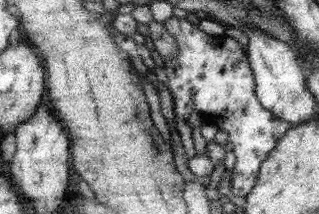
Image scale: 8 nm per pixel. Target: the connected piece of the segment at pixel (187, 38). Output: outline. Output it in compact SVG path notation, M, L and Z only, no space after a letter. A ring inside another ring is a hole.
M175 16L163 24L179 44L178 56L164 59L165 67L162 71L168 79L172 97L175 98L175 115L187 121L193 112L197 112L205 121L212 121L219 130L228 134L236 155L230 179L232 193L246 197L258 181L263 161L271 154L280 137L291 129L292 124L273 116L257 99L251 61L243 46L234 38L225 34L209 35L201 31L199 26Z

